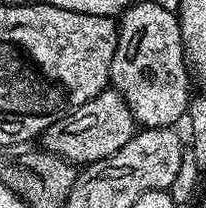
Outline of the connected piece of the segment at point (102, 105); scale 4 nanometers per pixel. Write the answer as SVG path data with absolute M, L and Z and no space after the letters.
M105 90L92 100L87 100L79 110L53 122L42 134L42 148L75 166L83 166L110 158L110 154L122 150L122 146L126 146L126 142L130 142L137 131L136 119L130 114L130 106L126 106L122 94Z

